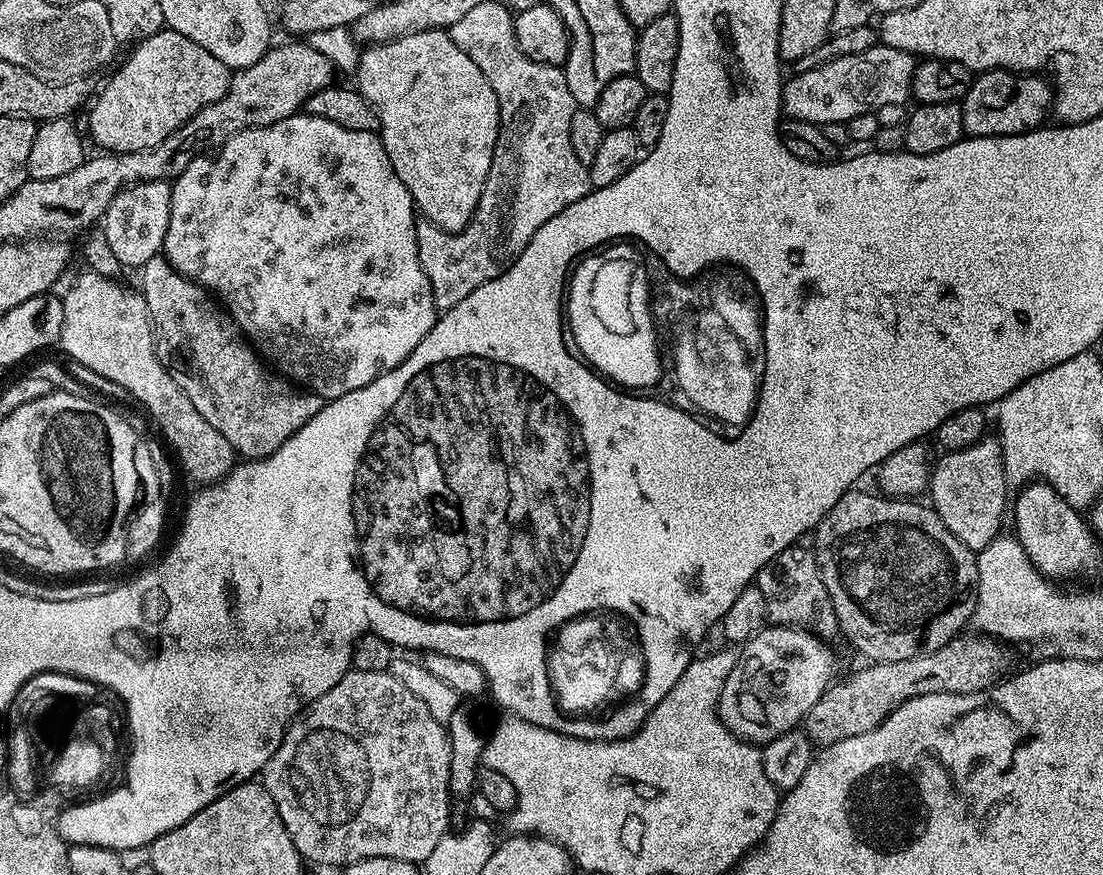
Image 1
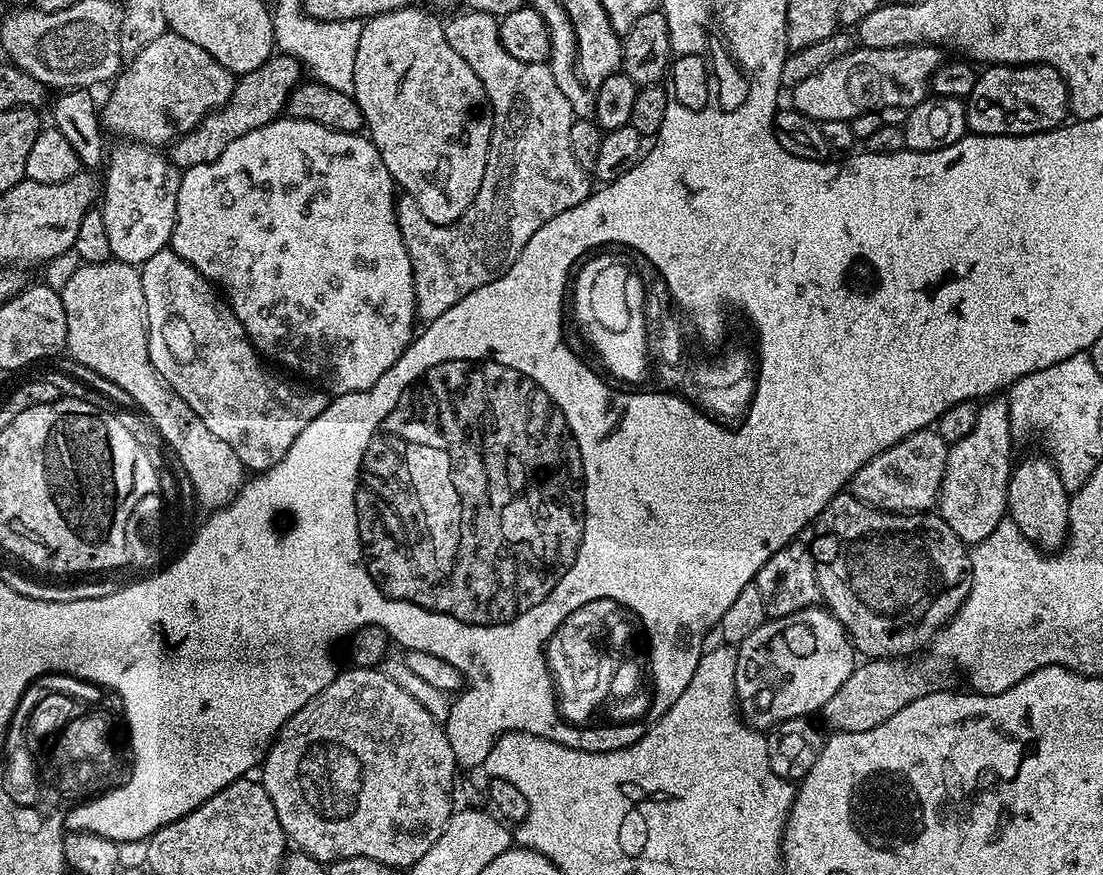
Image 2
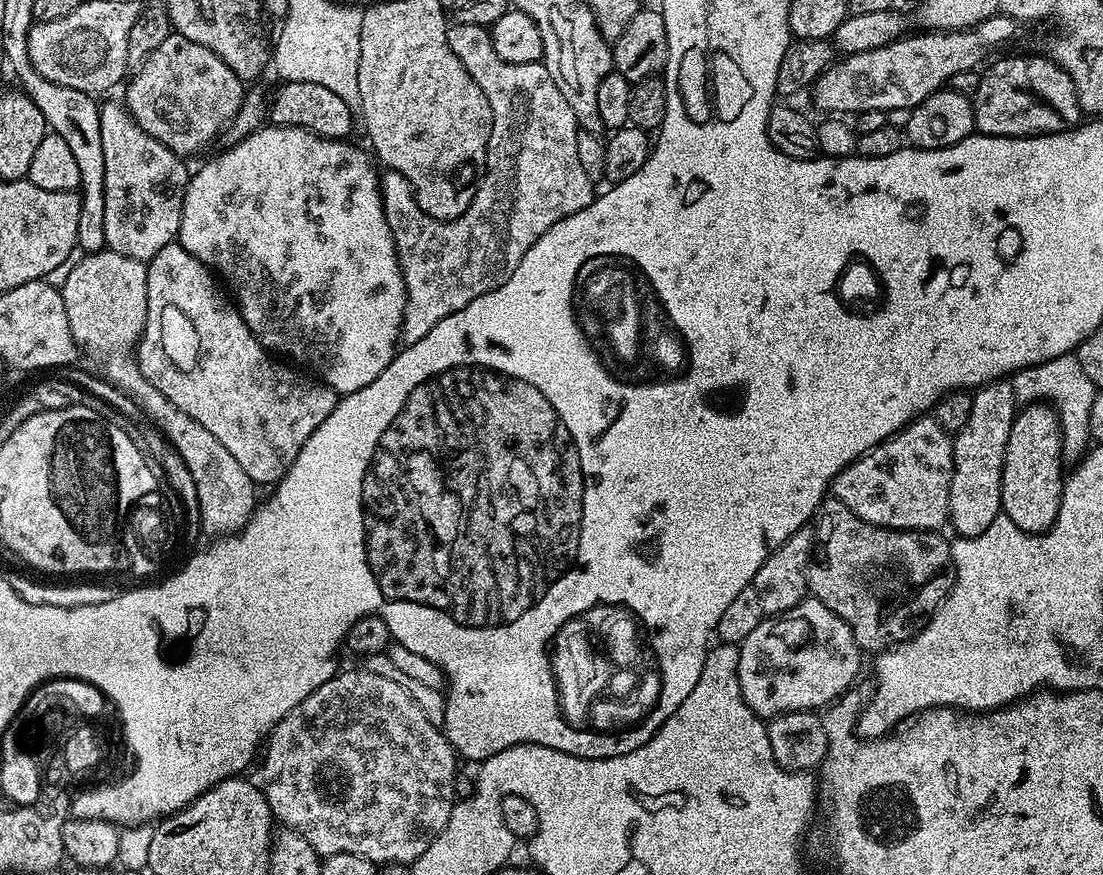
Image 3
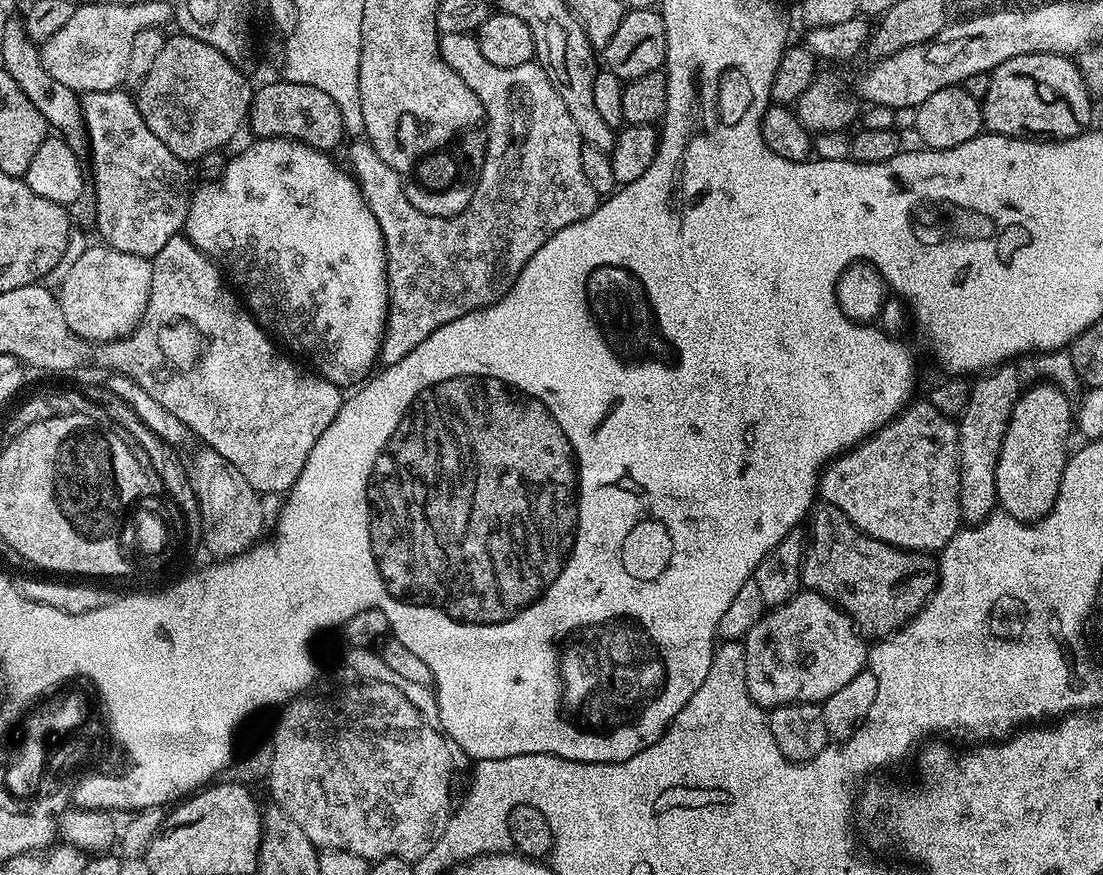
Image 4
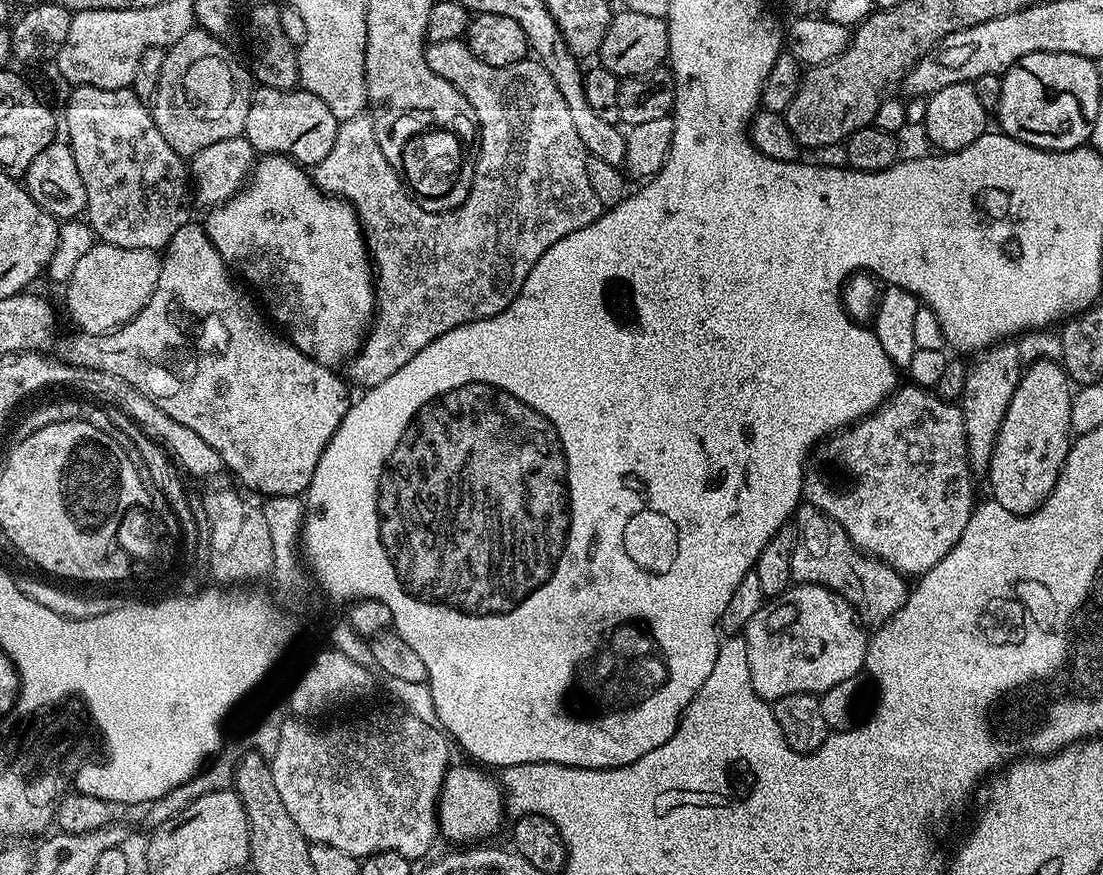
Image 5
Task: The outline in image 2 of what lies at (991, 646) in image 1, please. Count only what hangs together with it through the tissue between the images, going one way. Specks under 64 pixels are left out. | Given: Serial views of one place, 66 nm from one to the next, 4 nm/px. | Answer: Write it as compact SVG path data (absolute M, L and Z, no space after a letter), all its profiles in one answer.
M898 658L867 659L859 663L820 711L831 731L861 733L873 729L912 701L935 691L936 684L916 666L906 666Z

